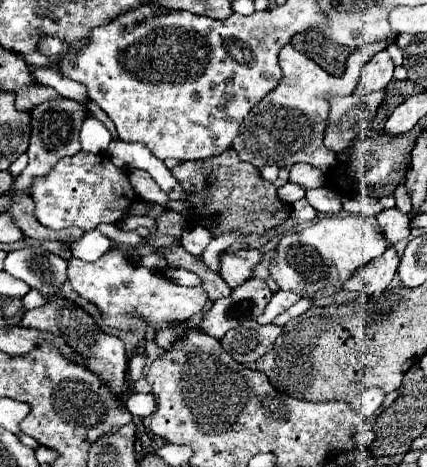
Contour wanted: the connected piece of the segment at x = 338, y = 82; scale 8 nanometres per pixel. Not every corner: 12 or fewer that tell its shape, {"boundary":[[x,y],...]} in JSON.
{"boundary":[[369,42],[331,76],[287,44],[283,78],[243,120],[233,148],[261,168],[337,164],[323,146],[327,92],[355,90]]}

